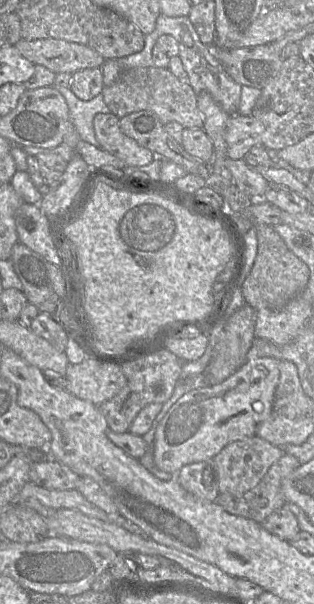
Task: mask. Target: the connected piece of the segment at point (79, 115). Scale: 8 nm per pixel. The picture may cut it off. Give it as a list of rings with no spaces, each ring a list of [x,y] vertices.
[[[69,87],[56,88],[63,95],[67,103],[70,120],[80,139],[84,142],[92,144],[93,146],[99,147],[94,131],[94,117],[98,113],[111,113],[110,109],[103,100],[102,93],[98,94],[89,101],[83,101],[80,100]]]

